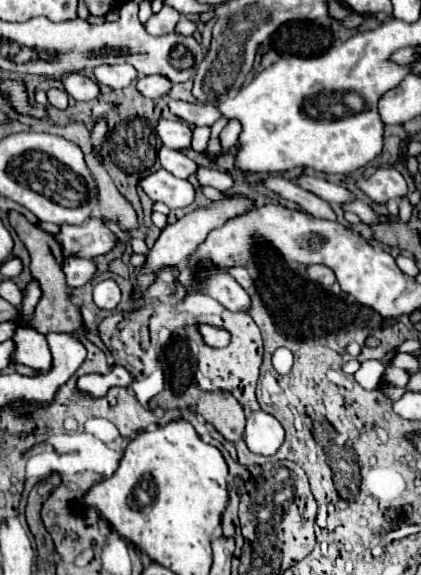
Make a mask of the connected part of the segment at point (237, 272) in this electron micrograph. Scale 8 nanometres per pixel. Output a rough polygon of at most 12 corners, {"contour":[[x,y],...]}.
{"contour":[[233,267],[231,277],[249,291],[254,280],[243,267]]}

